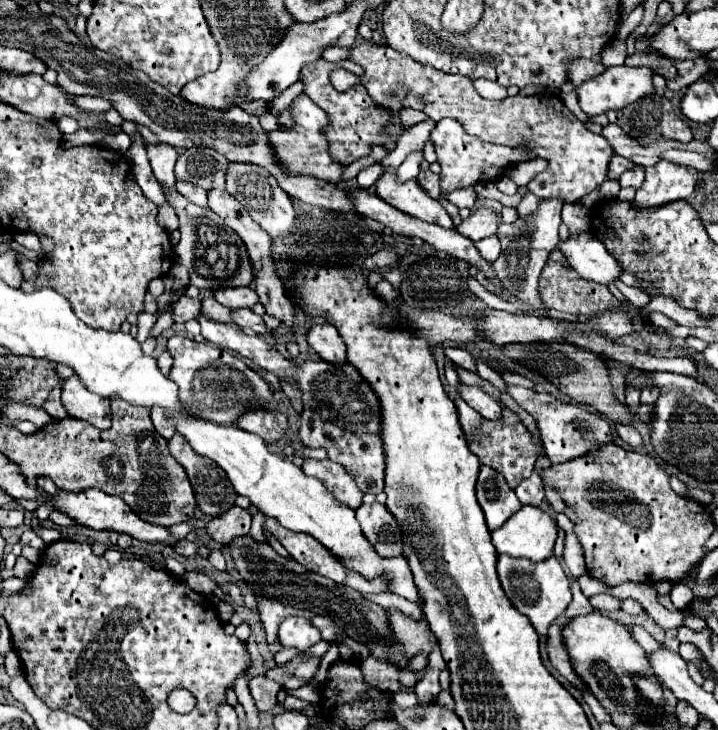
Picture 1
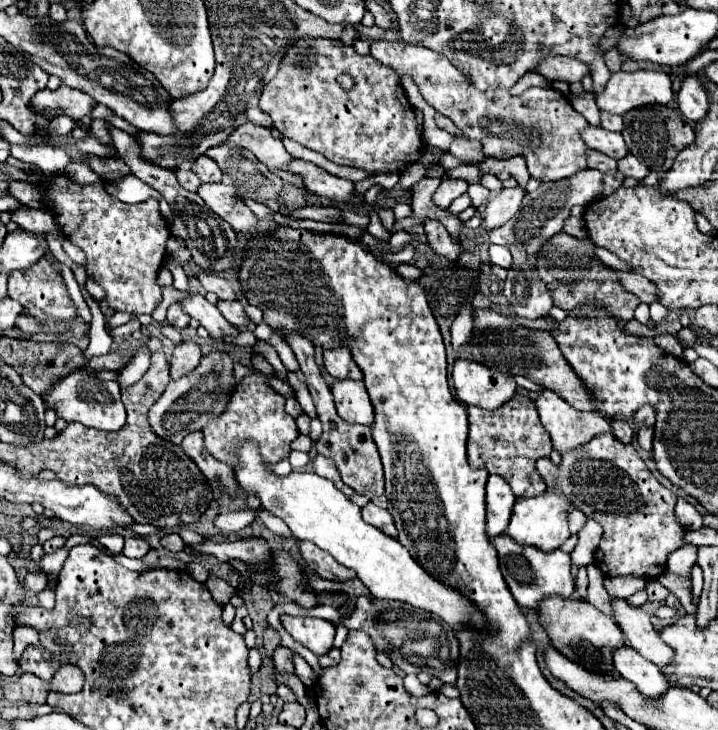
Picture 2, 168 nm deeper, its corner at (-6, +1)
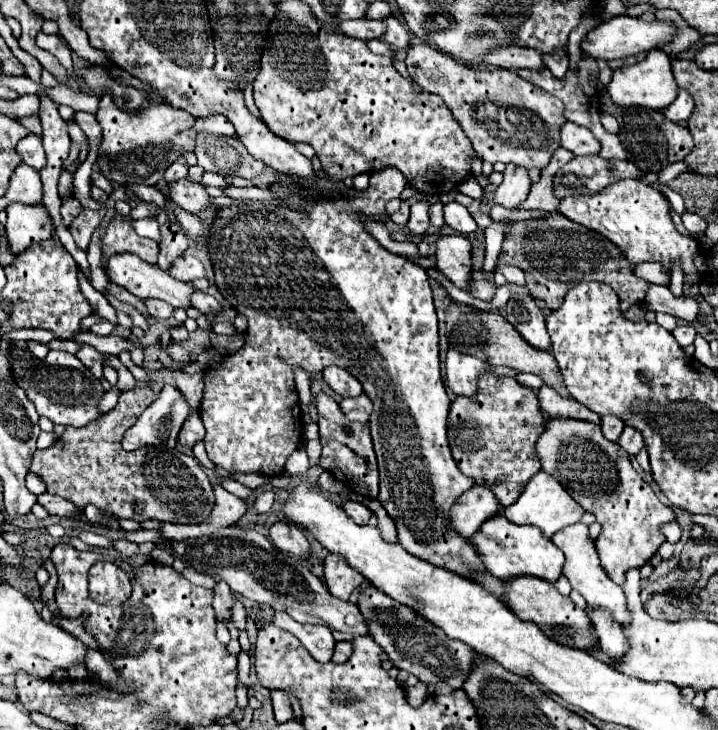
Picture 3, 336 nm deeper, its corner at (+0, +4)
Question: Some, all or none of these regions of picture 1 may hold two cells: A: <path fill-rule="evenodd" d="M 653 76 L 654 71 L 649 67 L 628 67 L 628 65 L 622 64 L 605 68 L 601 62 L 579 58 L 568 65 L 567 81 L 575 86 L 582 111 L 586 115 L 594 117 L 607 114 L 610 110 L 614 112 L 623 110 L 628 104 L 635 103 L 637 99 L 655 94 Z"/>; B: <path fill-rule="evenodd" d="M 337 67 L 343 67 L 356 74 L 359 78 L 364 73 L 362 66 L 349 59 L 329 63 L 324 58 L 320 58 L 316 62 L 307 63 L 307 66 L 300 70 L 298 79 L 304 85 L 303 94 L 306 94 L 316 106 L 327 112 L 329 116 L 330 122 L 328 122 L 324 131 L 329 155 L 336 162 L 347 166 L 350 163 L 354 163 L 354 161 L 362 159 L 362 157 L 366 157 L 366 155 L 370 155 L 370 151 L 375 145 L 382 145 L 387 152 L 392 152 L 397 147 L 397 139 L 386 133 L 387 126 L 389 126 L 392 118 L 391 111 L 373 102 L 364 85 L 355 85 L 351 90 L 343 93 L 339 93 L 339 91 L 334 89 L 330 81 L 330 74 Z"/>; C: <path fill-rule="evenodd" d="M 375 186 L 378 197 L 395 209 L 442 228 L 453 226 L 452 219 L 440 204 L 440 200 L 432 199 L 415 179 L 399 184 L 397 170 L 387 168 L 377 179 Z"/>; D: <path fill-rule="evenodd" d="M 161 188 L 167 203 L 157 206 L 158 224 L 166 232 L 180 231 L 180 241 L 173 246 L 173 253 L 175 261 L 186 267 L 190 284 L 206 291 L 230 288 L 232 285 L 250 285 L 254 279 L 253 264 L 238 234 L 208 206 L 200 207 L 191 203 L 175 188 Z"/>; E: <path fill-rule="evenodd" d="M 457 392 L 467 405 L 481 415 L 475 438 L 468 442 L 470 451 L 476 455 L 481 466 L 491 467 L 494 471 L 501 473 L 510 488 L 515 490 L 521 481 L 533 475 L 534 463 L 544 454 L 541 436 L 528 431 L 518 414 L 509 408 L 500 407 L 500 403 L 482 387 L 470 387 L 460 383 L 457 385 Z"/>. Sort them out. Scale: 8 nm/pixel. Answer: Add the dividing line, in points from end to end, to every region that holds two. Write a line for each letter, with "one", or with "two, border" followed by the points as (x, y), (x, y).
A: two, border (605, 68), (601, 73), (575, 86)
B: one
C: one
D: two, border (167, 202), (177, 216), (177, 229)
E: two, border (503, 409), (498, 418), (481, 418)

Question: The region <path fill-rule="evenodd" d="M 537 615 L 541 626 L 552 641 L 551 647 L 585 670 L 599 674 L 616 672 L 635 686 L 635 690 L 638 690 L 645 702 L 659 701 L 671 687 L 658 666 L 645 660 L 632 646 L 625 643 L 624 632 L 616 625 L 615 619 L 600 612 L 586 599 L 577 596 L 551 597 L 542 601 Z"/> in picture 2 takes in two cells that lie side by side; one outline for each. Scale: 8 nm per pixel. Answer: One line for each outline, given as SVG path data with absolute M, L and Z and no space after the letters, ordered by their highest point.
M573 596L570 598L551 597L549 600L542 601L540 605L540 612L537 613L541 626L544 627L550 640L551 647L560 651L560 654L566 656L571 662L575 662L588 670L589 672L608 674L615 672L614 668L614 652L625 646L625 635L622 629L616 625L615 619L606 616L605 613L600 612L586 599Z
M625 644L618 650L615 650L614 657L614 668L616 674L630 681L631 685L635 686L635 690L642 695L645 702L647 701L659 701L662 697L665 697L666 692L671 687L663 671L658 666L654 665L653 662L645 660L639 652L636 652L632 646Z

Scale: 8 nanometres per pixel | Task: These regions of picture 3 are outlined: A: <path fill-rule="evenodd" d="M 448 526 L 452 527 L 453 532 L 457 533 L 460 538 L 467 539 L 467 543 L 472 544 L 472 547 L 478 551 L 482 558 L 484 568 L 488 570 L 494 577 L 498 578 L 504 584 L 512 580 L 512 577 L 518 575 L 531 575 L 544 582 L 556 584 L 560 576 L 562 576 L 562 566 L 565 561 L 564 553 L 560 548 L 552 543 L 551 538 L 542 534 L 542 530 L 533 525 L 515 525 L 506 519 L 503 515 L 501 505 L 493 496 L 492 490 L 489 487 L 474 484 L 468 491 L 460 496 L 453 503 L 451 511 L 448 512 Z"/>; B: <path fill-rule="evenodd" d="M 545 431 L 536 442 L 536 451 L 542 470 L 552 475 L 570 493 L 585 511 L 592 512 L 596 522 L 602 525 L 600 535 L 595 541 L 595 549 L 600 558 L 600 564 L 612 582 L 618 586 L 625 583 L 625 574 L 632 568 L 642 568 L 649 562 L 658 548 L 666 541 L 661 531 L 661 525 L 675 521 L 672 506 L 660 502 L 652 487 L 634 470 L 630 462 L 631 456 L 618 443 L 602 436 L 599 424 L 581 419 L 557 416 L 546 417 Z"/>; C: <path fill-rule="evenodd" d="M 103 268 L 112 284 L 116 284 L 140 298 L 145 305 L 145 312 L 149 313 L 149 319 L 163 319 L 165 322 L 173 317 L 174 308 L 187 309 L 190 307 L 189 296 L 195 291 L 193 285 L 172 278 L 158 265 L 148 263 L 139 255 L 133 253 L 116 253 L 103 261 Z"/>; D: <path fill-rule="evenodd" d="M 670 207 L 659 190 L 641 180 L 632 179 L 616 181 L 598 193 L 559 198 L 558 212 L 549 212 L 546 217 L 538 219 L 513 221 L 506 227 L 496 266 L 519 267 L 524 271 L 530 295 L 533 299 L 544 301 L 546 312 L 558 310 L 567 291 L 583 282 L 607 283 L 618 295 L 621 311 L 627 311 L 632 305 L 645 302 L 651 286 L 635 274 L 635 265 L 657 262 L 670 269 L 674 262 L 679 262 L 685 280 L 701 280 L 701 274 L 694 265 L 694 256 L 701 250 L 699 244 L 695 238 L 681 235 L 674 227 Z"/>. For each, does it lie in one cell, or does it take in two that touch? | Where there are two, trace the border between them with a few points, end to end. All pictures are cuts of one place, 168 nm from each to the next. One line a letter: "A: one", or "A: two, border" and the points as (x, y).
A: two, border (501, 511), (499, 510), (489, 516), (468, 539)
B: one
C: two, border (141, 299), (146, 297), (159, 298), (173, 308)
D: two, border (558, 212), (561, 212), (575, 222), (598, 231), (610, 239), (634, 265)

